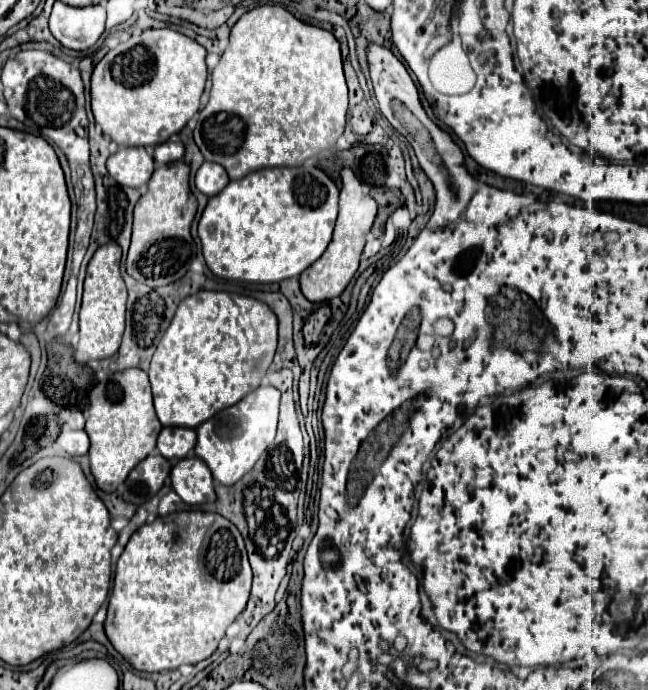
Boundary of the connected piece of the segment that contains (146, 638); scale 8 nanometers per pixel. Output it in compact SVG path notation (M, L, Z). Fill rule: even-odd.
M184 510L184 512L172 512L166 516L158 516L154 522L140 526L132 538L128 540L118 564L116 564L116 578L114 578L114 592L110 596L108 602L108 618L104 622L106 628L106 636L112 642L112 646L136 668L142 672L162 672L162 670L174 670L182 664L198 664L206 658L210 658L216 648L218 642L224 638L226 628L236 620L236 616L246 608L248 596L250 596L250 584L252 584L252 570L248 564L248 556L246 556L246 548L244 548L244 540L240 536L240 532L236 530L236 526L226 520L224 516L216 514L216 512L202 512L202 510Z

